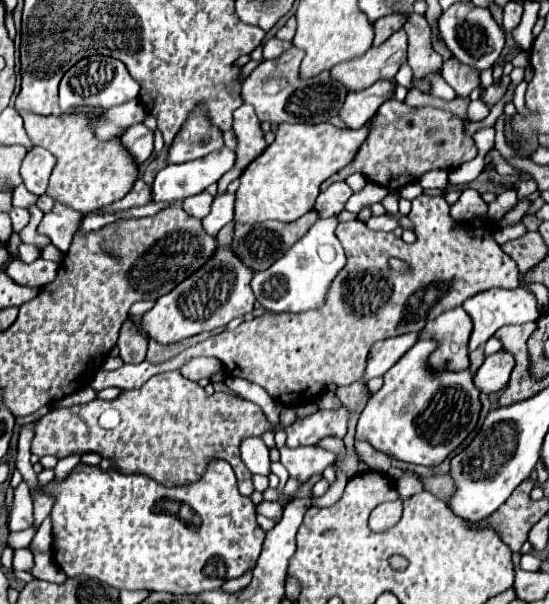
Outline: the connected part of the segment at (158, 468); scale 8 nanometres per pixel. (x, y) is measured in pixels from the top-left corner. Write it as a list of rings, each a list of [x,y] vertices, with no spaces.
[[[168,371],[162,375],[152,377],[146,381],[140,389],[122,391],[122,395],[114,401],[102,401],[96,399],[86,405],[74,405],[74,407],[60,407],[46,413],[42,419],[34,425],[34,439],[32,439],[32,453],[38,457],[54,455],[56,459],[68,457],[72,453],[84,455],[84,453],[98,453],[102,459],[112,459],[112,469],[120,473],[136,473],[136,475],[148,475],[154,481],[160,481],[162,485],[176,487],[176,485],[190,485],[192,481],[198,481],[204,475],[204,469],[214,459],[224,459],[232,465],[238,487],[242,495],[252,495],[252,473],[246,469],[246,465],[240,459],[240,443],[248,437],[262,437],[262,433],[274,431],[276,427],[266,419],[262,409],[258,405],[252,405],[250,401],[236,397],[232,393],[214,393],[206,395],[204,389],[198,383],[192,383],[180,375],[180,371]]]

